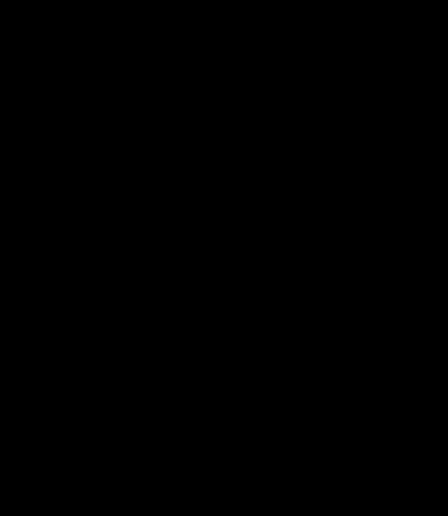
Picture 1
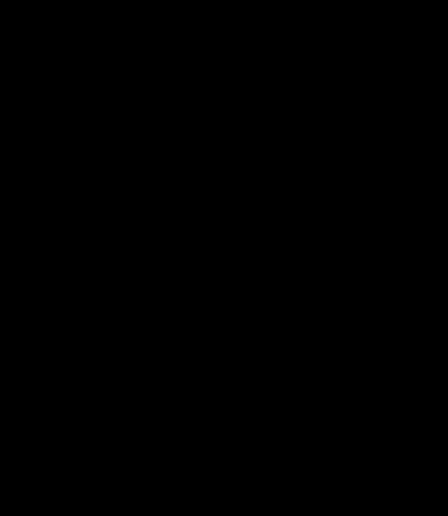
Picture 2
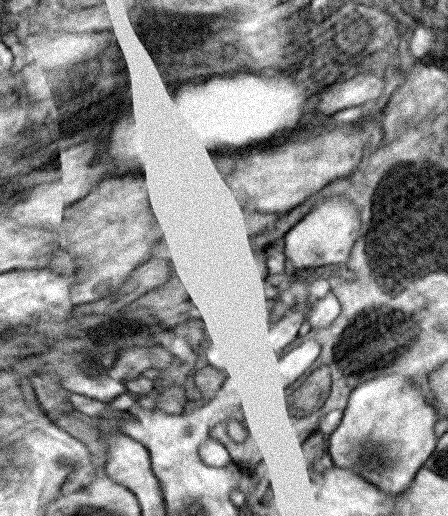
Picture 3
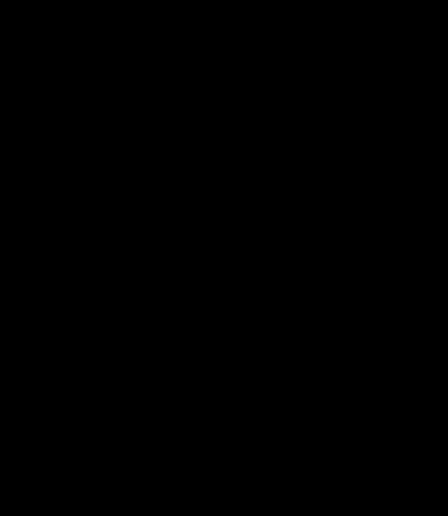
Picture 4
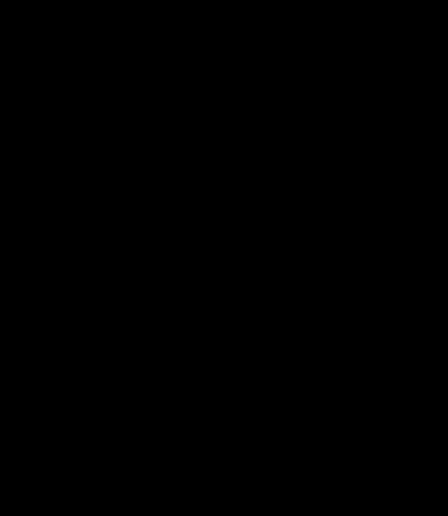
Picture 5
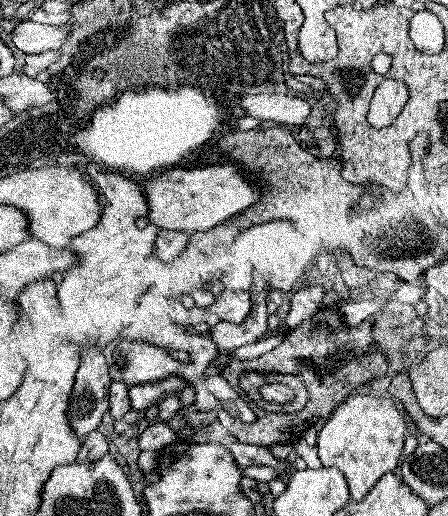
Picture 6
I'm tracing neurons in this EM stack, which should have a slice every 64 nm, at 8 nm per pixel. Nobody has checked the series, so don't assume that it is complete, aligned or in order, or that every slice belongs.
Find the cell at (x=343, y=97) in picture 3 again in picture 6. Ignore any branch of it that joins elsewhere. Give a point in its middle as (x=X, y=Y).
(x=291, y=110)

